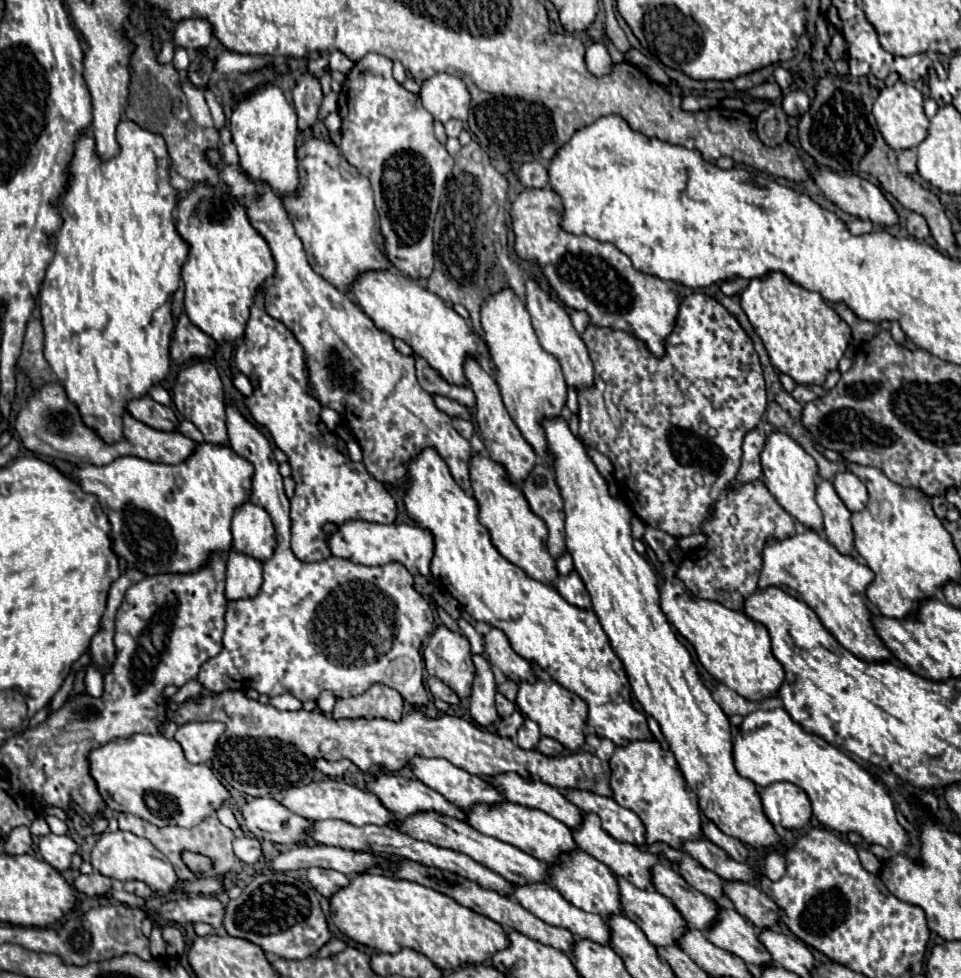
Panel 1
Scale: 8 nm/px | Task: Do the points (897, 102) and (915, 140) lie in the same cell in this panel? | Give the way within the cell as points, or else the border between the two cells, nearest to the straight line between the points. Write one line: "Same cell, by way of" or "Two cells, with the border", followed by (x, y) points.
Same cell, by way of (913, 141)

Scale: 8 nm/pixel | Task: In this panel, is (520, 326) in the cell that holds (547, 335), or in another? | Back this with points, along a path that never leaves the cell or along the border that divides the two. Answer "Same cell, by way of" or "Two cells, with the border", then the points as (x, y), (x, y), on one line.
Two cells, with the border (525, 302), (538, 341), (549, 354), (554, 355), (558, 359), (567, 386)

